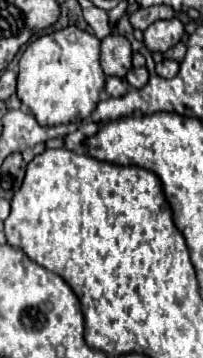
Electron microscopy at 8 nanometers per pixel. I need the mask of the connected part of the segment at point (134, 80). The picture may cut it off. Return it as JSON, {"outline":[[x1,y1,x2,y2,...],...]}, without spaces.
{"outline":[[132,68,132,70,126,74,126,80,128,80,130,86,142,88,142,86,148,82,148,70,146,70,146,68]]}

